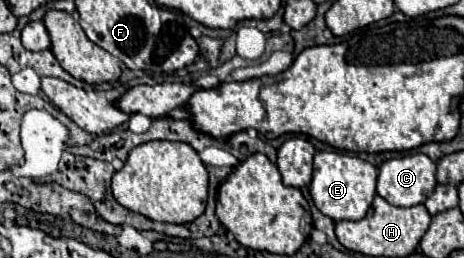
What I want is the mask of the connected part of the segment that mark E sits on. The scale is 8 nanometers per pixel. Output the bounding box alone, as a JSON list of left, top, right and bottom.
[310,152,376,222]

